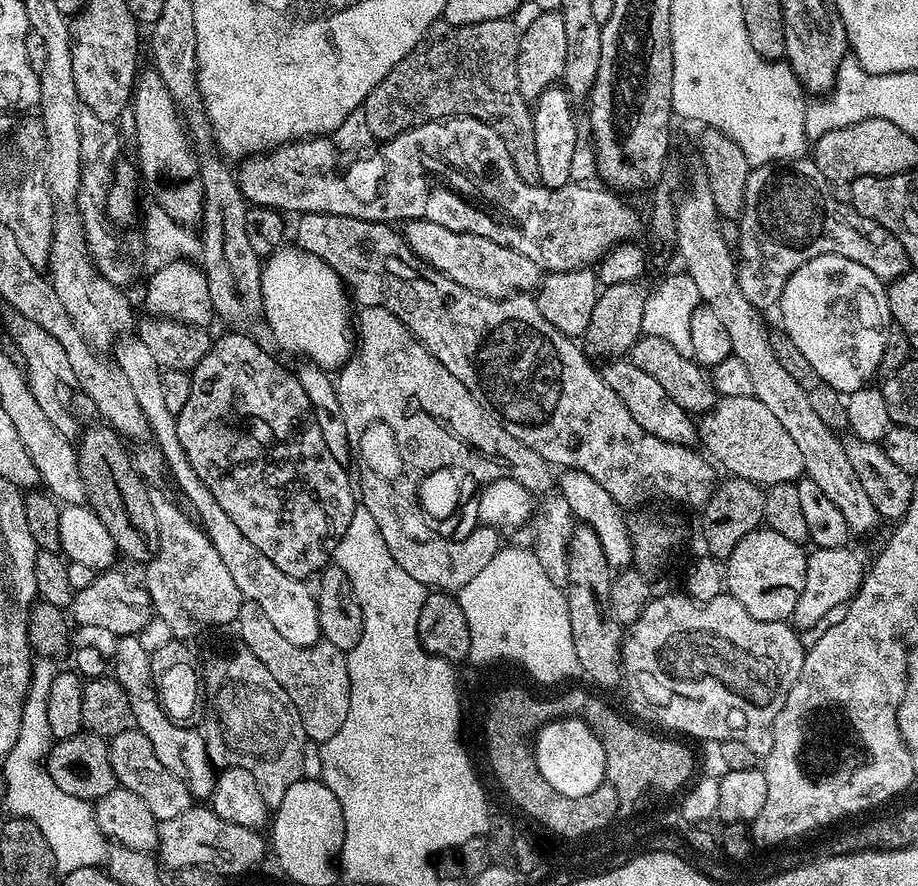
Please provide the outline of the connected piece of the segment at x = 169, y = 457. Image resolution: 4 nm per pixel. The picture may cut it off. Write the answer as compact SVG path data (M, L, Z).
M133 338L129 344L122 344L115 349L117 352L114 360L122 373L126 374L127 380L130 381L131 387L135 391L135 397L138 398L142 413L146 416L146 422L149 423L151 439L160 447L160 452L164 455L169 470L176 475L176 480L180 483L185 498L192 503L193 510L191 509L191 511L195 513L204 531L212 539L212 545L216 547L218 554L222 554L222 562L226 562L226 570L230 570L234 582L244 593L245 599L262 606L262 610L266 614L266 618L270 618L274 630L277 630L286 641L303 648L319 643L321 639L320 623L316 609L318 600L313 589L311 592L304 580L294 578L290 574L282 574L282 570L278 570L278 566L274 566L274 562L270 562L270 558L266 558L266 554L257 550L244 537L242 530L238 530L238 526L234 526L234 522L230 522L230 514L226 514L226 510L222 510L222 506L218 506L218 502L210 494L207 486L194 474L194 470L182 450L182 442L178 442L176 416L170 414L170 410L166 407L160 377L162 369L160 363L154 358L150 346L146 346L139 338Z

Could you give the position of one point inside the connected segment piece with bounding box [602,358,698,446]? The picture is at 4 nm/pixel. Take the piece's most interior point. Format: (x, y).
(650, 406)

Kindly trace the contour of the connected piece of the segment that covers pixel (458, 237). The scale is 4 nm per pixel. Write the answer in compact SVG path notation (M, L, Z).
M429 220L405 223L402 235L404 243L419 260L446 274L446 278L458 282L458 286L466 286L466 290L474 290L495 300L531 293L542 279L542 269L530 262L526 254L522 254L516 248L502 246L498 241L485 236L446 230L446 226L438 226L438 222Z

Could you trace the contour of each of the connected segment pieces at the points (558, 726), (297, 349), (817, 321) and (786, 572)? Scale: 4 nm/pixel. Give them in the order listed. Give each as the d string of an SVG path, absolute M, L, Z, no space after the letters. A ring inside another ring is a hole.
M579 718L552 720L539 729L534 739L534 757L537 770L559 794L586 796L605 783L604 747L590 726Z
M280 246L263 261L260 270L260 289L264 306L262 320L268 323L272 336L288 352L300 356L305 361L317 364L325 370L339 370L344 367L354 351L354 328L348 325L348 304L350 296L346 285L333 268L326 266L318 257L299 247Z
M822 254L818 258L810 258L810 262L798 266L798 270L788 273L788 281L780 295L779 312L781 320L779 323L782 325L784 333L792 339L794 346L798 346L798 350L802 350L802 355L810 361L810 366L814 366L814 370L818 370L818 374L822 374L822 378L826 378L826 382L830 382L830 386L834 386L834 390L838 390L841 394L865 387L871 381L868 379L875 374L876 367L883 360L885 363L886 353L890 348L890 329L894 324L891 308L888 305L888 289L885 281L879 280L874 274L874 270L866 270L866 266L862 266L862 262L854 262L850 258L842 258L838 254Z
M761 526L738 542L734 554L726 561L726 592L742 605L746 614L759 620L791 621L794 606L806 586L808 558L805 549L778 534L774 529ZM728 567L728 568L727 568Z

